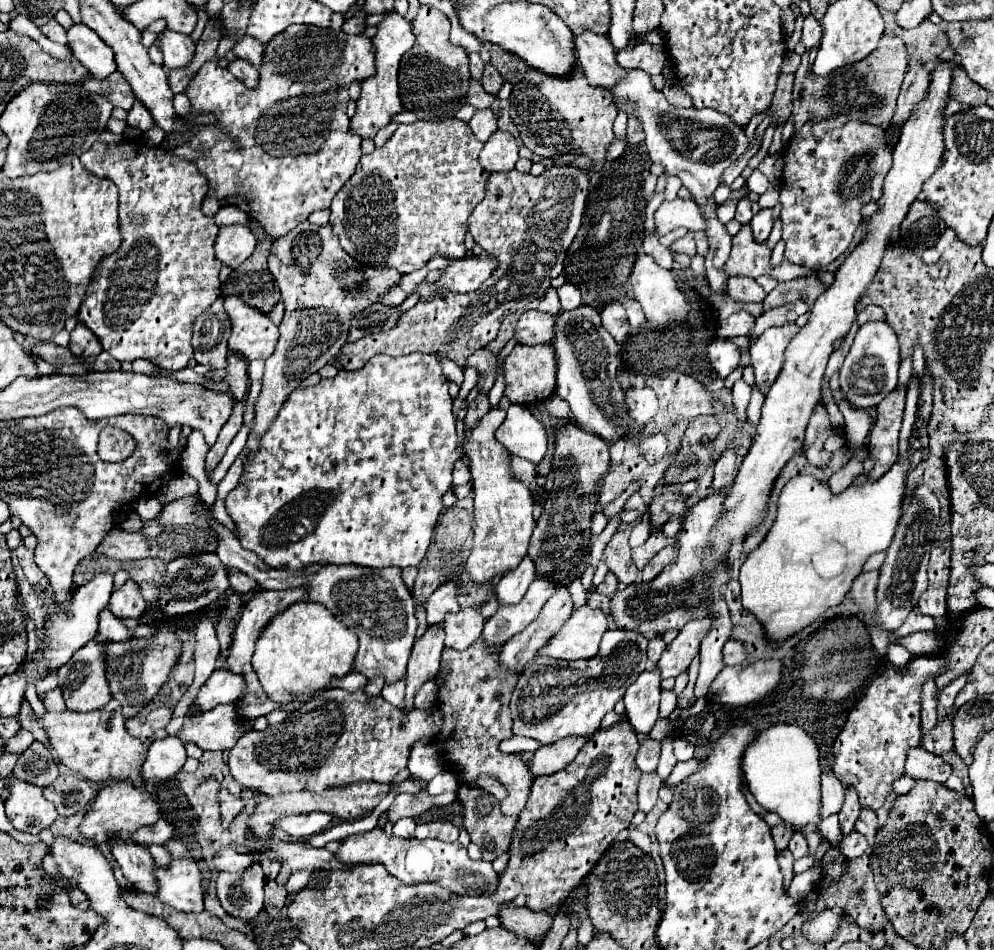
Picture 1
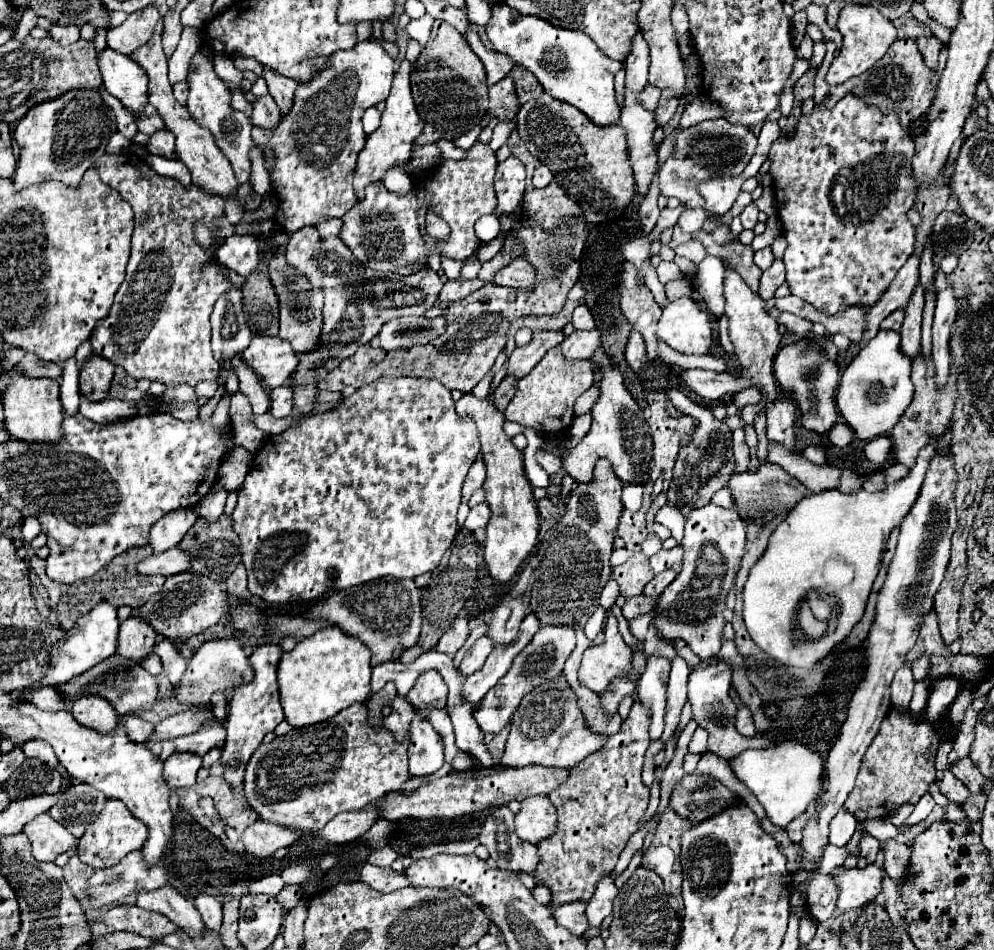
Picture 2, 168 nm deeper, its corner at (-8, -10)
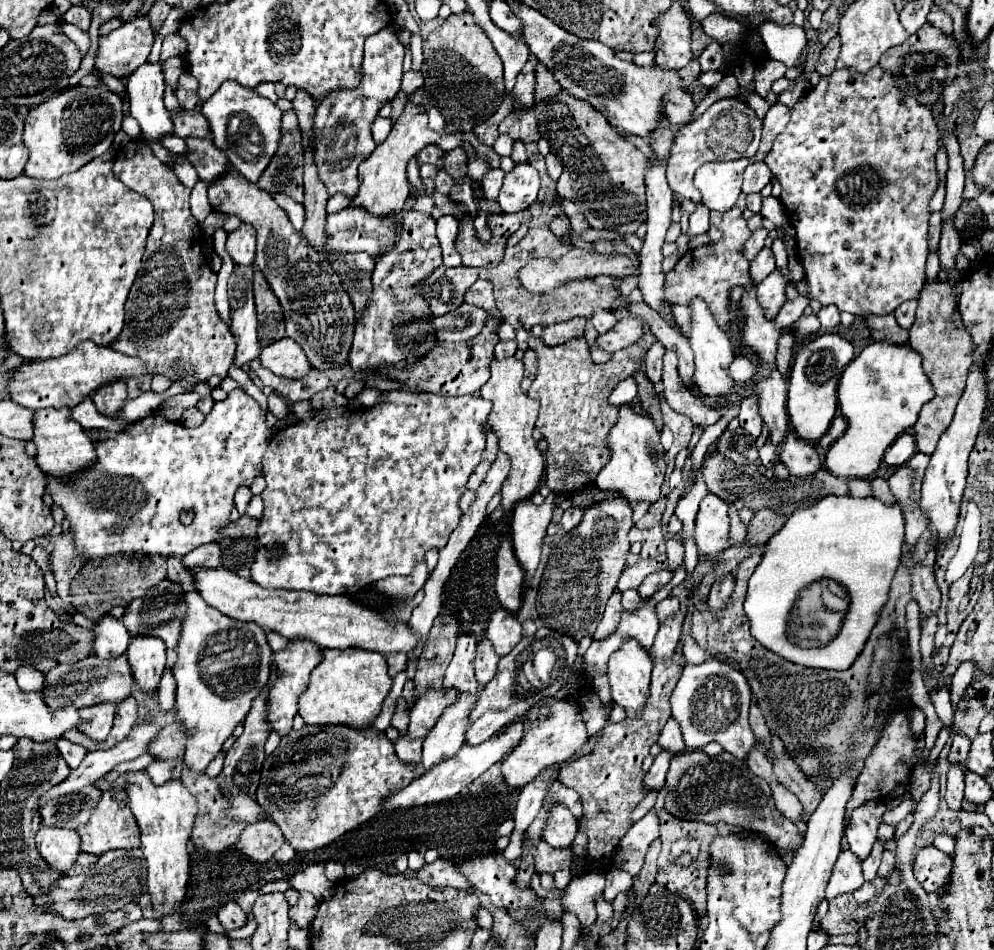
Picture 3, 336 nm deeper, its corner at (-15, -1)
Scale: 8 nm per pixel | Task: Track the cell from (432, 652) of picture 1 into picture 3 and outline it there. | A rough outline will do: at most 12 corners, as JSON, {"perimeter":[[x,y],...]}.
{"perimeter":[[426,690],[410,710],[410,738],[424,738],[458,692]]}

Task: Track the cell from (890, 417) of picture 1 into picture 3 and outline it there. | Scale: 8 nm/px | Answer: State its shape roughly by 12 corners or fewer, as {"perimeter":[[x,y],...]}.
{"perimeter":[[946,282],[918,296],[910,346],[936,396],[914,428],[932,454],[952,422],[972,366]]}

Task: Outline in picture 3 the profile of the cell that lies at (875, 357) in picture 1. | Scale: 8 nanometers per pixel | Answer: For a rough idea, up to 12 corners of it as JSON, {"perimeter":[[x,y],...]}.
{"perimeter":[[872,342],[838,382],[826,468],[868,478],[934,390],[912,346]]}

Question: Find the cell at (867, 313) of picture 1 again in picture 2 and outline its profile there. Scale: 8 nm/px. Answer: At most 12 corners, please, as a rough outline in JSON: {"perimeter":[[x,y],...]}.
{"perimeter":[[893,311],[883,319],[881,329],[899,331],[903,323],[903,311]]}

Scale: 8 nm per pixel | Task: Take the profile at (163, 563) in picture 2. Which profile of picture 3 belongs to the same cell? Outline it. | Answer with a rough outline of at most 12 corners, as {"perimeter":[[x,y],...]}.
{"perimeter":[[198,546],[182,556],[184,568],[218,568],[220,548]]}

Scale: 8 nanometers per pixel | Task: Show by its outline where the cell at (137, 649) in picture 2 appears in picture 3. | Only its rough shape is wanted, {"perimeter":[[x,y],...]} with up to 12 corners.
{"perimeter":[[132,636],[126,650],[144,692],[158,688],[166,646],[156,636]]}

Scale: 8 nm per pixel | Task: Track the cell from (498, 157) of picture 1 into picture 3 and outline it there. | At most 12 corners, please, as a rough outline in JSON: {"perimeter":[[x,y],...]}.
{"perimeter":[[530,162],[504,176],[498,204],[504,212],[528,208],[540,178]]}

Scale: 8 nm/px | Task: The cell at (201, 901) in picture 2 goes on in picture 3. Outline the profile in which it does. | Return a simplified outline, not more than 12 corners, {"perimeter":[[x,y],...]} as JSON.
{"perimeter":[[236,902],[218,908],[224,930],[246,924],[246,912]]}

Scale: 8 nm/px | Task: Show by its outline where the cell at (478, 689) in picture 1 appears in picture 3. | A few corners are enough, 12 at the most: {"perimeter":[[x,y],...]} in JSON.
{"perimeter":[[564,804],[552,806],[544,842],[570,848],[576,818]]}

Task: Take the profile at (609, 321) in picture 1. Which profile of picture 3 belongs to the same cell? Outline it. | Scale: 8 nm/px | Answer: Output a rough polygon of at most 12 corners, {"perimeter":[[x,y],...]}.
{"perimeter":[[656,340],[644,354],[646,376],[658,382],[662,376],[664,346]]}

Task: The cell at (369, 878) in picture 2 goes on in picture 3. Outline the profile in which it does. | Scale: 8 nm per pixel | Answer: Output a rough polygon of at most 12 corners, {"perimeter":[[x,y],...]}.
{"perimeter":[[436,860],[416,870],[428,886],[470,888],[450,860]]}

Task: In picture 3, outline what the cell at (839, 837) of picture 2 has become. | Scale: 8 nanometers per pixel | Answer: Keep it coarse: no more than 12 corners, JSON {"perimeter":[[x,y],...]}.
{"perimeter":[[866,802],[846,826],[850,850],[864,860],[886,806]]}

